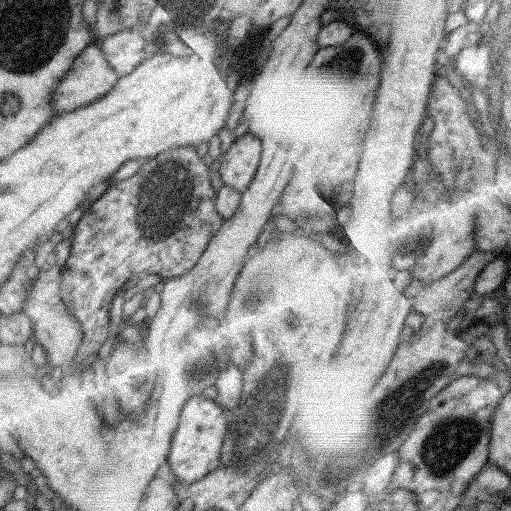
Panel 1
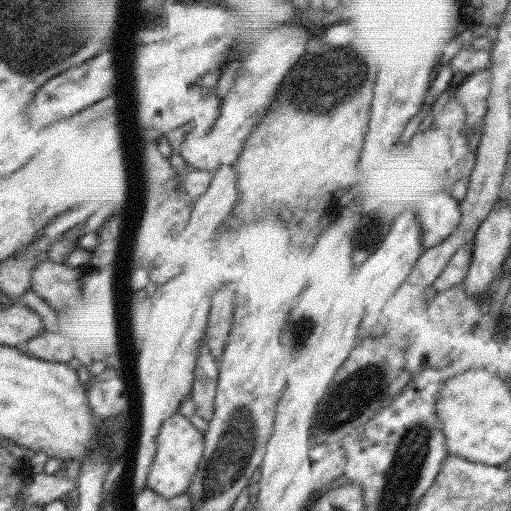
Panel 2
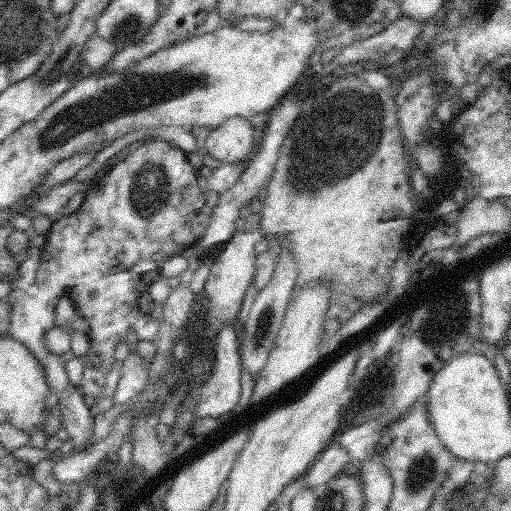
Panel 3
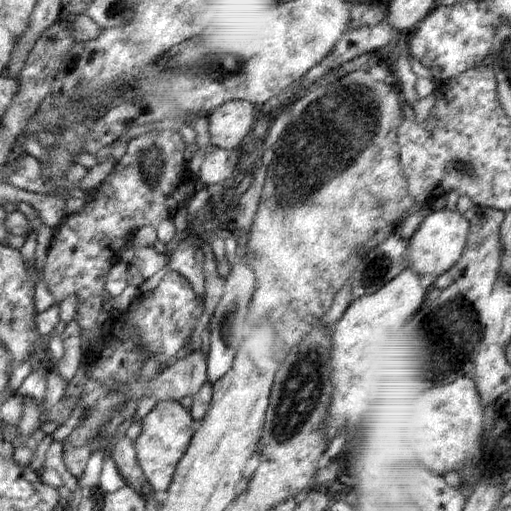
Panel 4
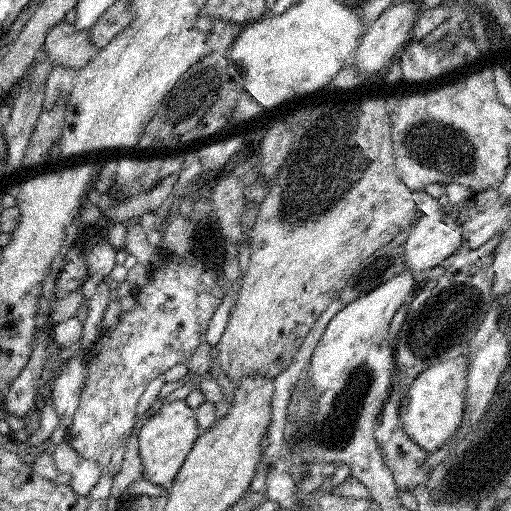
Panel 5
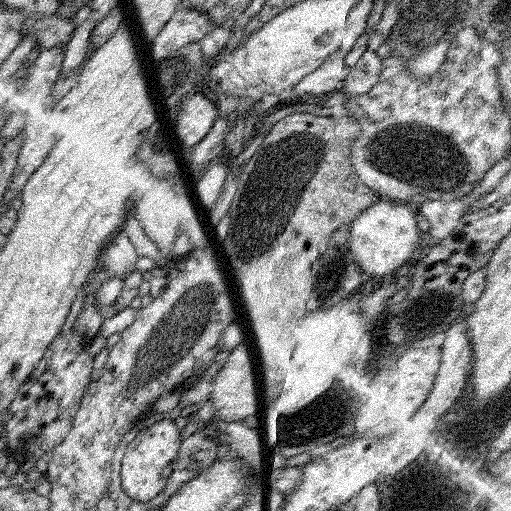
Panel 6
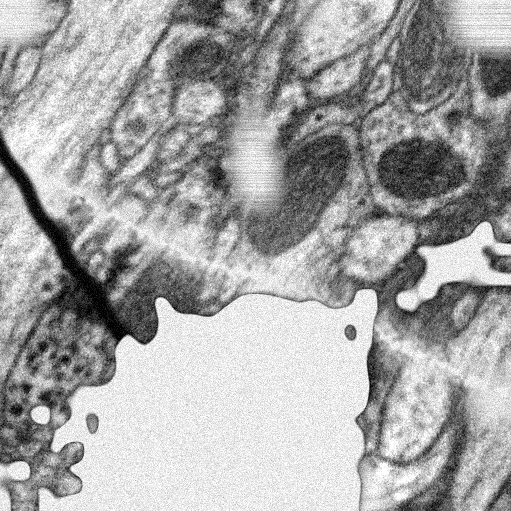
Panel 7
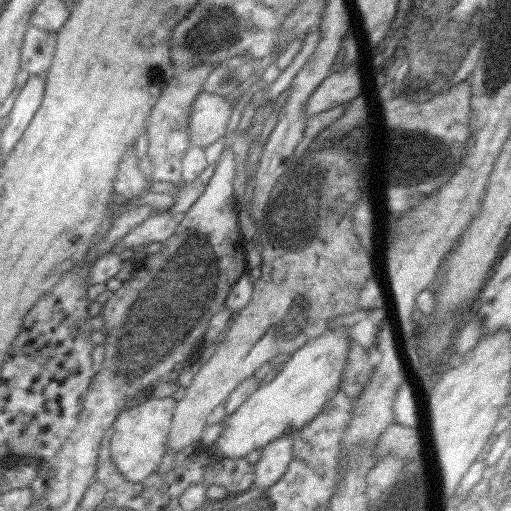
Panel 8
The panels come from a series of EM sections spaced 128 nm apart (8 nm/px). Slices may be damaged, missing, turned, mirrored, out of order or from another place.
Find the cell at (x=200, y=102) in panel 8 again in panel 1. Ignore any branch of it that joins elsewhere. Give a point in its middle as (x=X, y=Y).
(x=240, y=165)

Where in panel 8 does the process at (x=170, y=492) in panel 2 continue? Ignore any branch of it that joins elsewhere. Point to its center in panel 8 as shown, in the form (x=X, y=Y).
(x=139, y=441)

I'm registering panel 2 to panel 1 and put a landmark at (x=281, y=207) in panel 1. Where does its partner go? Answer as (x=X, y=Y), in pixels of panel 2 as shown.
(x=254, y=167)

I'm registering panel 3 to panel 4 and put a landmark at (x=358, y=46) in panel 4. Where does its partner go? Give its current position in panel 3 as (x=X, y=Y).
(x=348, y=65)

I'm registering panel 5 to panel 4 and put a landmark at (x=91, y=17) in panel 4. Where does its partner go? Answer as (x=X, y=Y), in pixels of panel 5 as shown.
(x=108, y=40)

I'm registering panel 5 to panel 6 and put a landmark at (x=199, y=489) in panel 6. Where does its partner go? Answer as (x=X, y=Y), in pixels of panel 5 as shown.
(x=209, y=465)

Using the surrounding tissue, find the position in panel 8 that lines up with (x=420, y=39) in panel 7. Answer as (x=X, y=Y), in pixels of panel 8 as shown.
(x=405, y=52)

